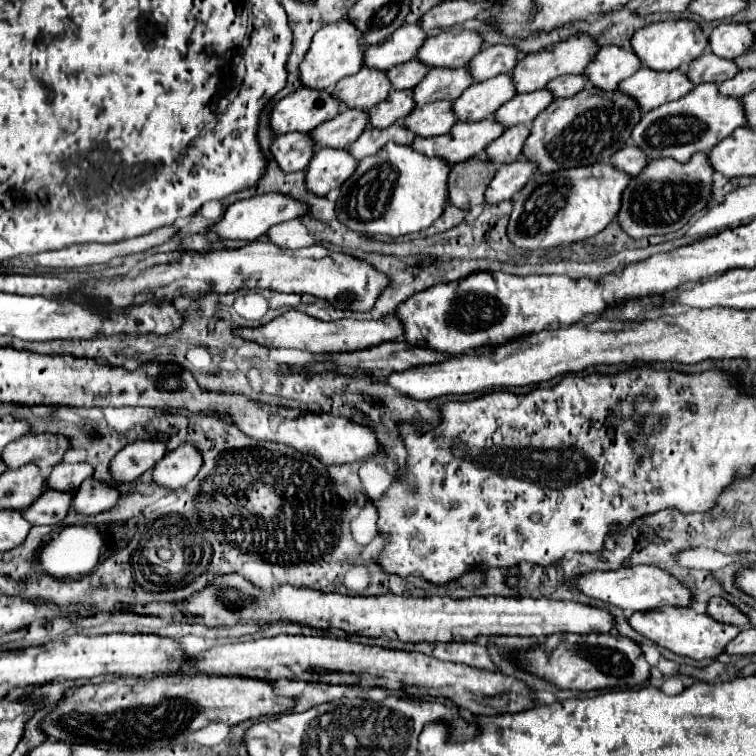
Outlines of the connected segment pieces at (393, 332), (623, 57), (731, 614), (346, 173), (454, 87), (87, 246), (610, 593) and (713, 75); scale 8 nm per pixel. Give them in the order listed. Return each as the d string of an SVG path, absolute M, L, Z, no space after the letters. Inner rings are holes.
M286 311L284 315L276 317L274 321L258 327L258 329L242 329L238 335L248 341L256 341L264 347L286 347L286 349L300 349L308 353L346 353L356 349L368 349L368 345L380 345L384 341L396 341L400 337L400 321L394 315L388 315L388 323L384 319L336 319L336 321L320 321L300 311Z
M604 45L588 65L586 77L594 87L614 91L620 85L620 81L632 77L632 73L636 73L638 67L640 61L636 61L636 53L632 53L632 47Z
M712 597L708 601L708 615L720 623L730 623L730 625L736 625L740 629L750 627L750 619L740 609L736 609L730 601L726 601L722 597Z
M318 149L306 167L306 185L316 195L340 187L352 177L358 161L346 149Z
M430 69L428 75L414 87L416 105L432 103L436 99L458 99L464 89L474 83L470 69Z
M160 227L152 233L124 239L118 243L84 243L84 245L70 245L56 251L44 251L32 255L32 261L38 267L84 267L96 263L108 263L114 257L124 257L132 253L142 253L152 247L158 247L178 235L178 227Z
M636 565L636 567L624 567L624 569L616 569L616 571L594 571L590 575L578 577L574 581L574 587L598 601L616 605L616 607L620 607L624 611L632 611L632 613L660 609L660 607L668 607L668 605L690 607L694 603L692 593L688 593L686 585L680 585L680 581L670 577L668 571L656 569L652 565Z
M706 51L702 57L694 59L688 65L688 77L690 81L704 83L704 81L716 81L716 83L724 83L726 79L732 79L738 73L738 65L734 61L722 59L712 55L710 51Z

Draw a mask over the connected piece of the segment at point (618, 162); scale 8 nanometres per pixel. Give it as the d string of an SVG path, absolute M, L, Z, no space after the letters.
M626 145L624 149L619 149L618 153L612 155L610 163L620 171L636 175L640 173L640 169L644 169L644 165L648 165L648 159L644 157L642 149L636 149L636 145Z

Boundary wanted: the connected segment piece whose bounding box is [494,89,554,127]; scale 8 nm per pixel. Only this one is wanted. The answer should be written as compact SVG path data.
M546 89L532 91L532 93L520 93L520 95L512 97L508 103L504 103L496 111L494 117L504 127L514 127L518 123L530 125L538 117L538 113L542 113L552 101L554 101L554 97Z

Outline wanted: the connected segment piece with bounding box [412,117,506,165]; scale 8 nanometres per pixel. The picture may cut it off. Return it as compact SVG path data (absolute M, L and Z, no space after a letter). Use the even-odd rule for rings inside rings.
M494 117L484 121L458 121L448 133L440 137L414 139L412 147L428 157L440 157L454 165L466 161L468 157L480 155L504 131L506 129Z

